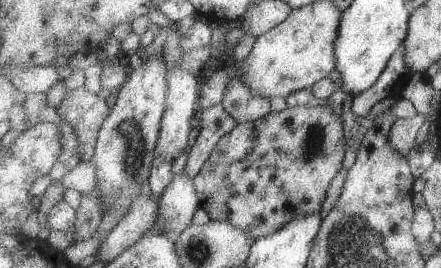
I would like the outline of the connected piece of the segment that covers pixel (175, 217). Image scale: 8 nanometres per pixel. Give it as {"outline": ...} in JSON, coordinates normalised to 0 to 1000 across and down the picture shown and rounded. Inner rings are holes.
{"outline":[[[420,642],[397,653],[358,750],[363,791],[356,828],[367,843],[363,873],[390,896],[435,840],[440,799],[456,776],[442,679]]]}

